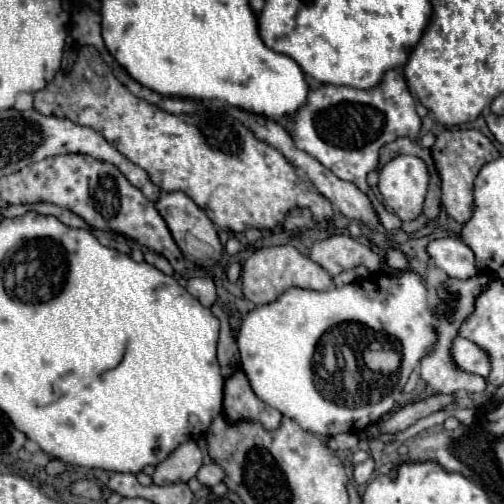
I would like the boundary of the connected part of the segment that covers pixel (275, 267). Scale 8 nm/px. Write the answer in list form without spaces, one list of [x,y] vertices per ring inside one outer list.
[[[278,245],[278,247],[262,247],[256,249],[246,263],[242,265],[242,291],[244,297],[250,299],[256,305],[266,305],[270,301],[276,301],[286,289],[290,287],[302,287],[302,289],[314,289],[314,291],[326,291],[332,287],[332,277],[322,269],[318,263],[302,255],[292,245]]]

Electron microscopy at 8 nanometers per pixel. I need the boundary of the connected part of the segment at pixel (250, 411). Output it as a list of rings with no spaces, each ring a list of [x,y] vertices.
[[[242,369],[226,379],[224,385],[224,415],[230,423],[234,421],[258,421],[266,429],[278,429],[282,413],[268,407],[254,395]]]

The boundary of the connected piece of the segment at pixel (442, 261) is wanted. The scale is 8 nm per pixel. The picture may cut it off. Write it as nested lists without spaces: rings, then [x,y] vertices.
[[[436,239],[428,245],[428,253],[448,277],[470,279],[480,275],[480,269],[474,263],[474,253],[462,239]]]

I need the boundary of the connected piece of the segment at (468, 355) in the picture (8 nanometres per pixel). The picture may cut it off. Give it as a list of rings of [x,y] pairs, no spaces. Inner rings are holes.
[[[456,337],[452,343],[452,349],[450,349],[450,355],[452,355],[454,365],[466,373],[476,373],[482,377],[486,377],[490,373],[488,355],[468,339]]]

